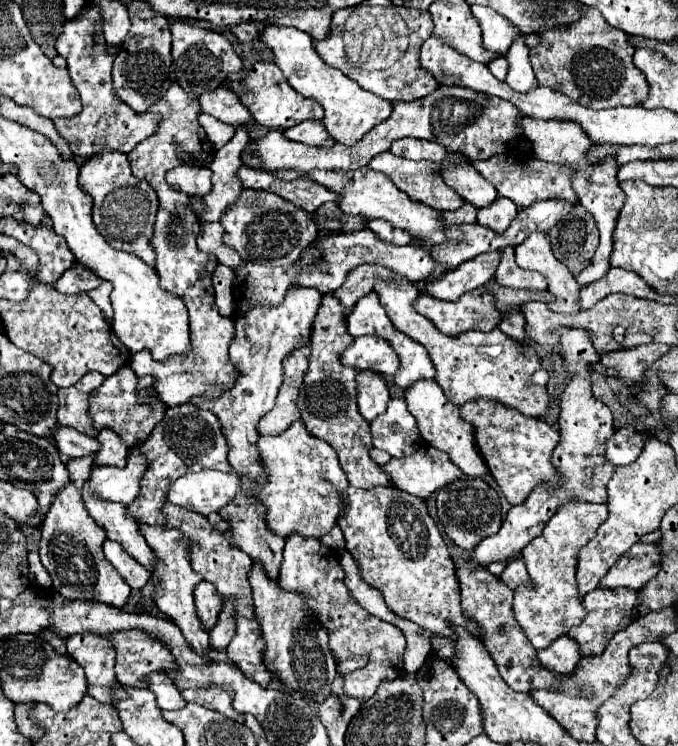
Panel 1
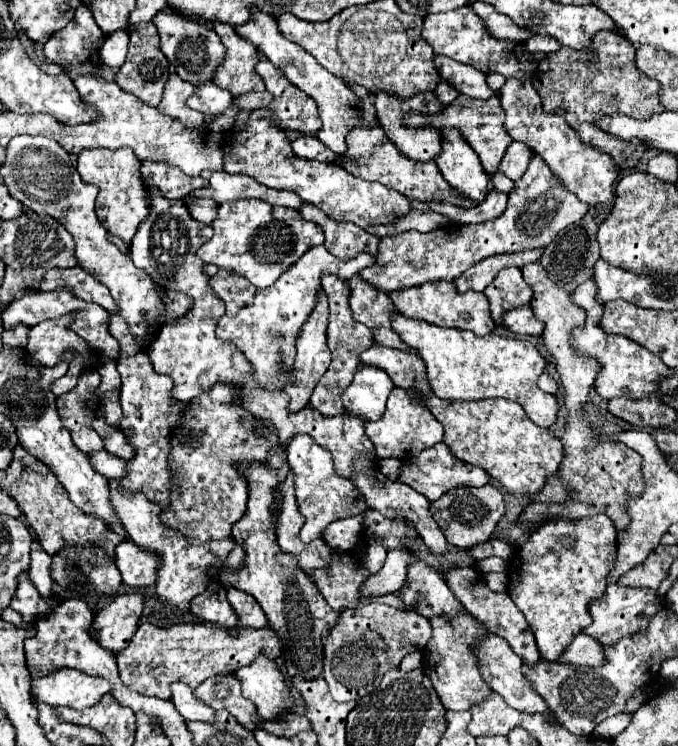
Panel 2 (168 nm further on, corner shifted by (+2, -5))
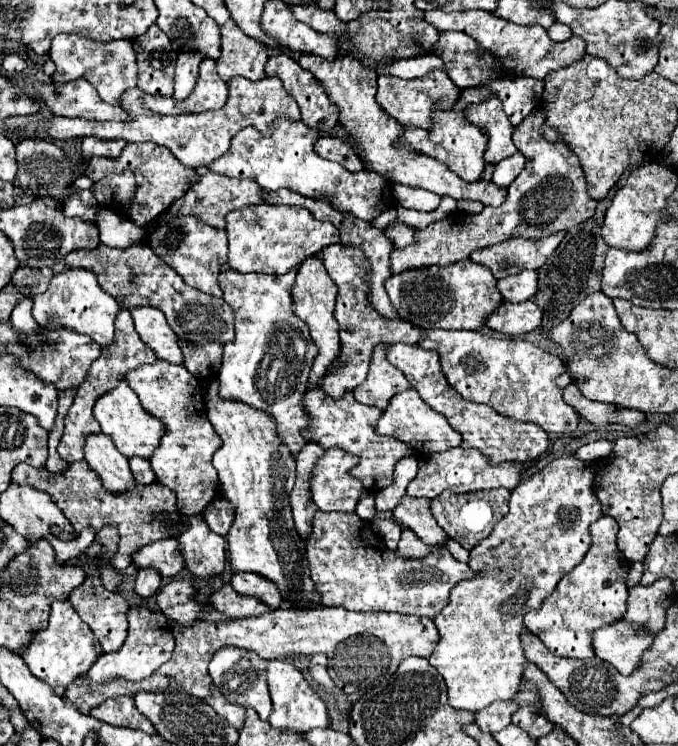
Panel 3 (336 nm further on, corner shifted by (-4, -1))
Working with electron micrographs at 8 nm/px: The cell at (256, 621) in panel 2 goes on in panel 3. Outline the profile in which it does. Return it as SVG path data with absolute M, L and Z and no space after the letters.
M234 573L232 575L232 587L240 593L240 595L254 595L260 601L264 601L266 605L270 605L272 609L280 607L280 591L276 589L276 585L272 585L272 581L258 577L258 573Z

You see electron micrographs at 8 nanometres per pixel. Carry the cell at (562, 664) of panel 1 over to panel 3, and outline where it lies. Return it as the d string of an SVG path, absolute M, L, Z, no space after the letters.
M626 621L606 625L594 633L596 655L614 665L618 673L626 677L638 669L644 649L648 649L652 643L654 633L638 629L634 623Z

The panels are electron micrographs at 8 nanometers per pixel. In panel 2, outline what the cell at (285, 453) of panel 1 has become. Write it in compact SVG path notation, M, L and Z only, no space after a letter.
M294 435L290 443L286 445L286 459L288 459L290 469L294 471L296 501L304 517L304 525L300 531L300 539L304 543L320 539L324 535L324 529L332 521L356 517L366 509L366 501L362 501L362 495L358 493L358 489L354 489L352 481L346 477L340 477L334 471L334 461L330 457L330 451L322 449L312 437Z

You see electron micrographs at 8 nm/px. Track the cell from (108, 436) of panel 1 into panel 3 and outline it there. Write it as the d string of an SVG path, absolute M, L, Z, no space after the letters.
M120 381L114 391L106 393L104 397L100 397L96 401L94 417L98 419L98 423L102 427L102 433L110 435L112 441L116 443L116 447L120 449L120 453L128 459L130 457L150 459L152 453L156 451L156 447L160 445L162 435L164 435L162 421L158 421L156 417L148 415L148 411L142 409L136 393L132 393L132 389L126 385L126 381Z

